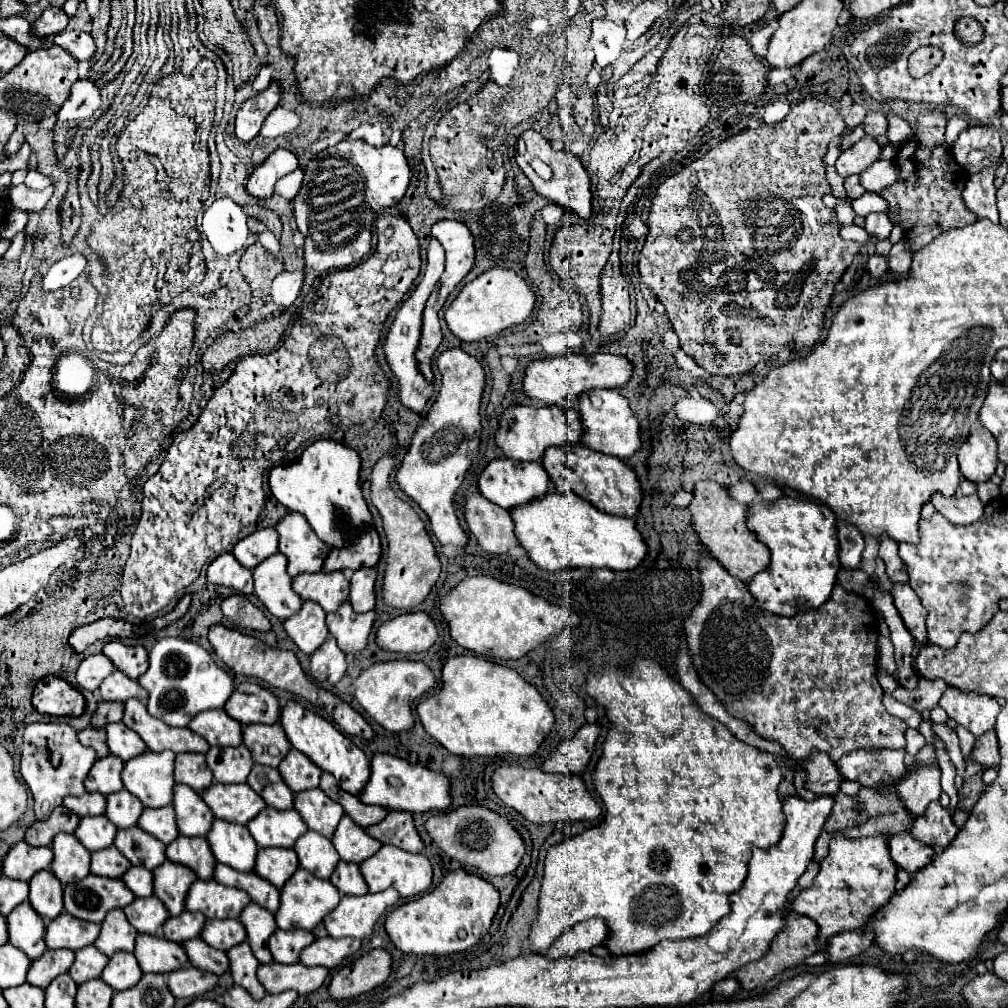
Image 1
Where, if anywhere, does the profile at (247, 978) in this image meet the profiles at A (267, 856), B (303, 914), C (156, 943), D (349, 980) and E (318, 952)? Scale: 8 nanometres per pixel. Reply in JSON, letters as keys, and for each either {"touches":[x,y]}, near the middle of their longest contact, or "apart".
{"A":"apart","B":"apart","C":"apart","D":"apart","E":"apart"}

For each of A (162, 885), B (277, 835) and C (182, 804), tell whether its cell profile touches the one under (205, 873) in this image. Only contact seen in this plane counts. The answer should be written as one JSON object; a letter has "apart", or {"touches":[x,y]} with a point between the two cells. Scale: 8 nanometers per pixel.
{"A":{"touches":[184,865]},"B":"apart","C":{"touches":[192,836]}}

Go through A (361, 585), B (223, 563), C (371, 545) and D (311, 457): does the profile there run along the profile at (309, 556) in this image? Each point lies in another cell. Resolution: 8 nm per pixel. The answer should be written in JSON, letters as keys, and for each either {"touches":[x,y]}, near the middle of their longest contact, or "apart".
{"A":"apart","B":"apart","C":{"touches":[325,559]},"D":{"touches":[312,528]}}

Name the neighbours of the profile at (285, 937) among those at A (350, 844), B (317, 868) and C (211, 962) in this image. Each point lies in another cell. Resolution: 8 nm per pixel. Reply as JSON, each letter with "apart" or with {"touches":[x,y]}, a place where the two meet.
{"A":"apart","B":"apart","C":"apart"}

